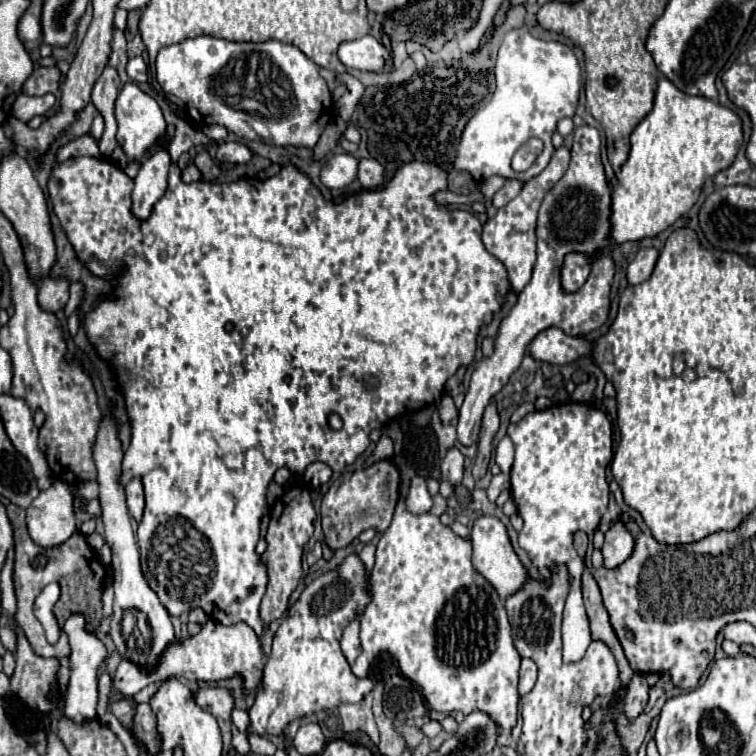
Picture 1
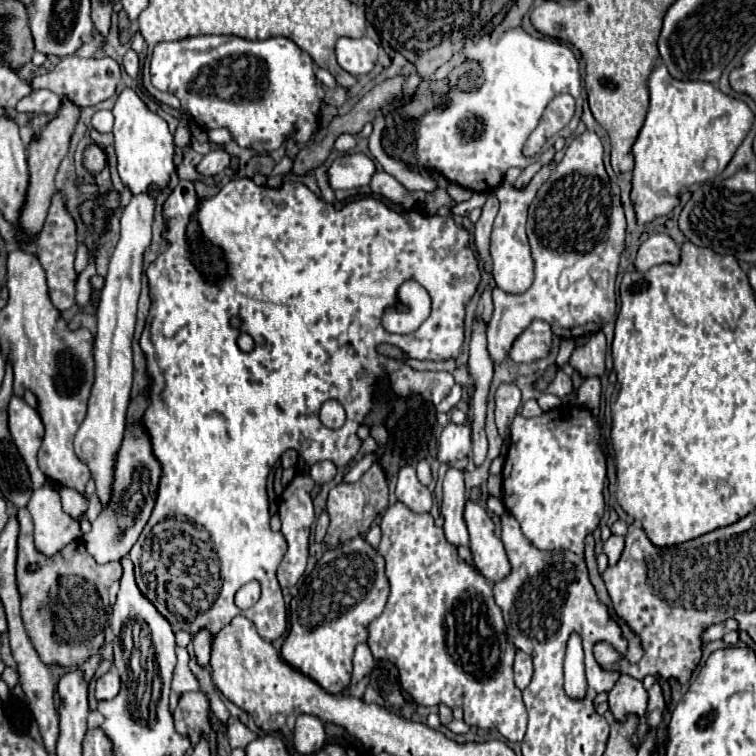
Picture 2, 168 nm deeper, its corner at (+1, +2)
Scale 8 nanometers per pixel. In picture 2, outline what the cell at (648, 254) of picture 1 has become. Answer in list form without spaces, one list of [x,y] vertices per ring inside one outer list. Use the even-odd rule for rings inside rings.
[[[657,233],[657,235],[651,235],[639,247],[635,267],[639,271],[647,271],[661,263],[679,263],[679,255],[681,255],[681,249],[669,235]]]

